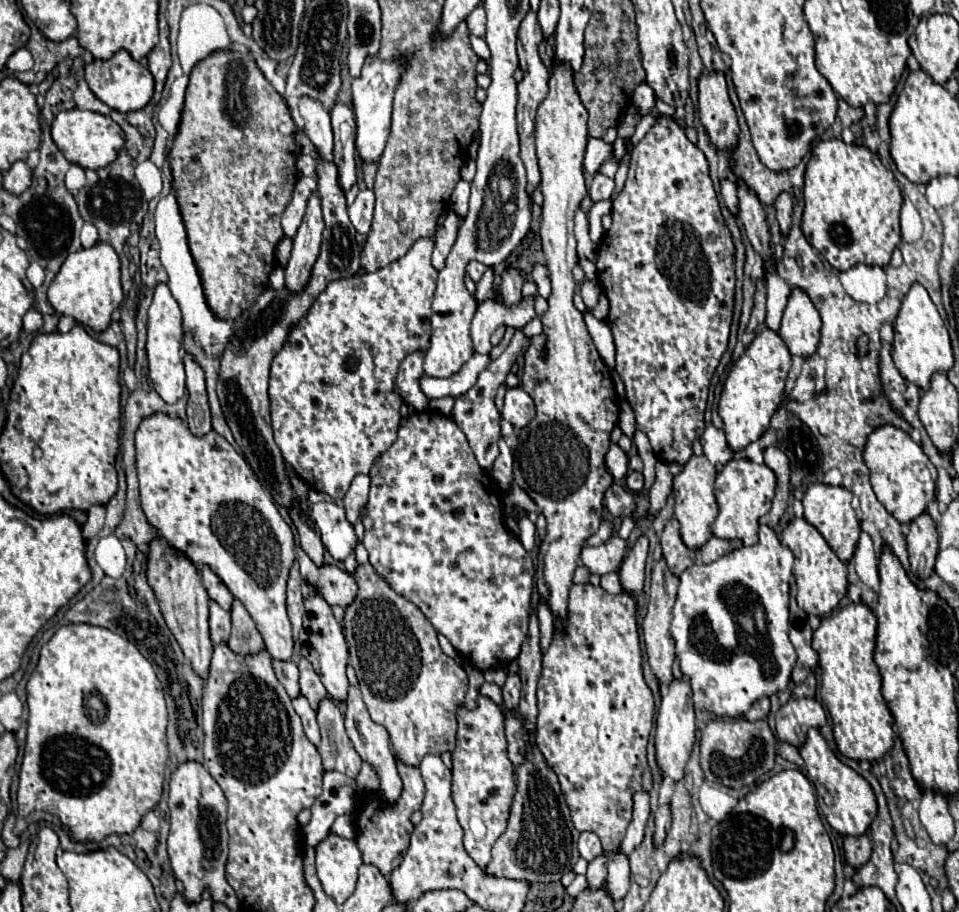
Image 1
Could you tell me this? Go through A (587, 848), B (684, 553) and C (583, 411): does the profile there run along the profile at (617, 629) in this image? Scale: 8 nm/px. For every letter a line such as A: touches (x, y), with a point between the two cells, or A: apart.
A: touches (597, 837)
B: apart
C: touches (566, 605)

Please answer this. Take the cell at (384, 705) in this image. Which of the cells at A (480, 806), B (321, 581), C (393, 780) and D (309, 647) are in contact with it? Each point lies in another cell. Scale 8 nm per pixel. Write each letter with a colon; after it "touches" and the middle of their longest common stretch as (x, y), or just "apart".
A: touches (456, 725)
B: touches (355, 592)
C: touches (376, 722)
D: touches (346, 643)

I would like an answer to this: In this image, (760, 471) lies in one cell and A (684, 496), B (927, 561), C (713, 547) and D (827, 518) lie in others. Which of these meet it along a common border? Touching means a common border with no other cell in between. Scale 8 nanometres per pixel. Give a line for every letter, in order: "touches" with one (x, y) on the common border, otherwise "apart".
A: touches (716, 500)
B: apart
C: touches (722, 538)
D: apart

